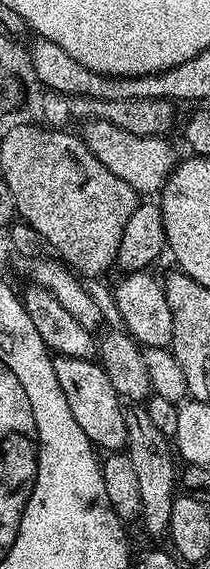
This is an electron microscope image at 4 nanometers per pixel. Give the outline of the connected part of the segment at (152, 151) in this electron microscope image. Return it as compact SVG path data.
M102 119L89 120L82 128L84 129L80 131L81 138L85 139L96 161L100 161L104 169L116 173L116 177L120 177L120 181L137 191L139 196L157 196L174 172L176 158L174 159L174 151L170 148L169 138L156 135L137 136Z

